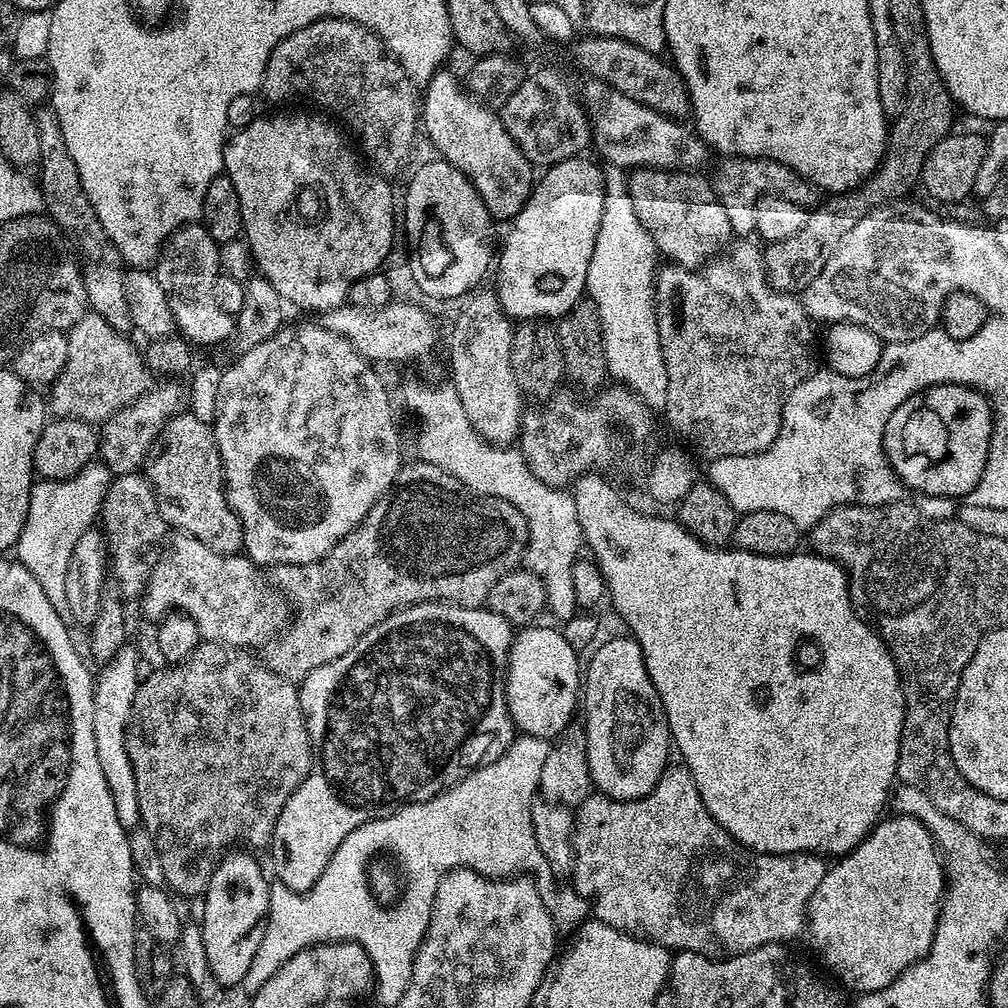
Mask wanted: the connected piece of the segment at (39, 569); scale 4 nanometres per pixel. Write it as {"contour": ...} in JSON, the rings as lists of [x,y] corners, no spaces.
{"contour":[[[93,462],[88,464],[77,476],[65,480],[37,479],[32,486],[30,510],[26,516],[20,540],[16,543],[14,556],[25,564],[38,578],[38,582],[53,598],[63,597],[66,592],[68,567],[74,554],[78,538],[97,523],[100,508],[112,485],[114,473],[107,464]]]}

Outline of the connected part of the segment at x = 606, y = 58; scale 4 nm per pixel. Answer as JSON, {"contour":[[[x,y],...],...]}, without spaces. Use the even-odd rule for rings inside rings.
{"contour":[[[587,35],[573,39],[570,47],[573,58],[590,72],[591,77],[607,81],[612,88],[634,98],[634,102],[642,102],[664,116],[684,118],[684,115],[689,115],[692,98],[688,94],[688,84],[675,63],[664,61],[663,55],[642,50],[642,46],[634,46],[634,42],[626,42],[622,38]]]}

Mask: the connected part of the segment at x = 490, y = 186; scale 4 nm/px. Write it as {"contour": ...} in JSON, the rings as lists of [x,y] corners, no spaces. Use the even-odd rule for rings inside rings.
{"contour":[[[447,70],[435,72],[431,80],[427,81],[426,88],[428,88],[428,93],[425,91],[422,96],[423,135],[424,132],[426,135],[428,135],[429,142],[432,143],[438,151],[440,151],[437,153],[439,153],[439,155],[443,157],[443,159],[449,160],[450,163],[455,164],[456,167],[462,169],[462,171],[467,173],[468,179],[471,180],[473,184],[475,184],[480,196],[484,199],[484,204],[487,205],[489,212],[492,213],[493,217],[495,217],[497,221],[505,220],[505,222],[511,222],[515,220],[516,215],[518,215],[522,210],[522,206],[526,206],[526,202],[528,201],[528,199],[530,198],[530,194],[532,193],[534,187],[534,175],[532,176],[532,172],[534,172],[534,166],[530,163],[530,161],[528,161],[524,151],[522,151],[522,149],[520,149],[516,145],[516,143],[514,142],[514,138],[506,130],[506,126],[504,125],[501,113],[497,111],[495,107],[489,106],[487,103],[485,103],[485,101],[476,99],[476,97],[472,95],[471,91],[466,90],[465,85],[462,83],[461,77],[459,80],[459,78],[456,77],[454,73],[447,72]]]}

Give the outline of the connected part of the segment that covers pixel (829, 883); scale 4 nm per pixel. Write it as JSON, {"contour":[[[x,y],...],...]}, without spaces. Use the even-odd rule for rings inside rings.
{"contour":[[[890,816],[881,819],[856,849],[839,857],[829,867],[808,903],[806,932],[812,935],[817,954],[837,976],[835,979],[845,989],[853,988],[856,994],[890,986],[890,982],[897,980],[911,964],[918,963],[928,953],[934,942],[940,905],[946,891],[946,868],[926,825],[912,816]]]}

